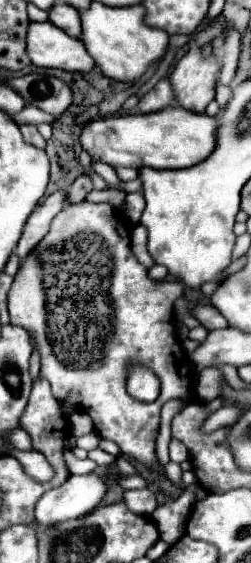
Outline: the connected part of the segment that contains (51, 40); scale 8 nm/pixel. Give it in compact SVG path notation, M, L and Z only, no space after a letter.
M30 22L26 52L32 64L40 68L62 68L82 74L94 68L94 60L84 44L62 32L52 22Z

